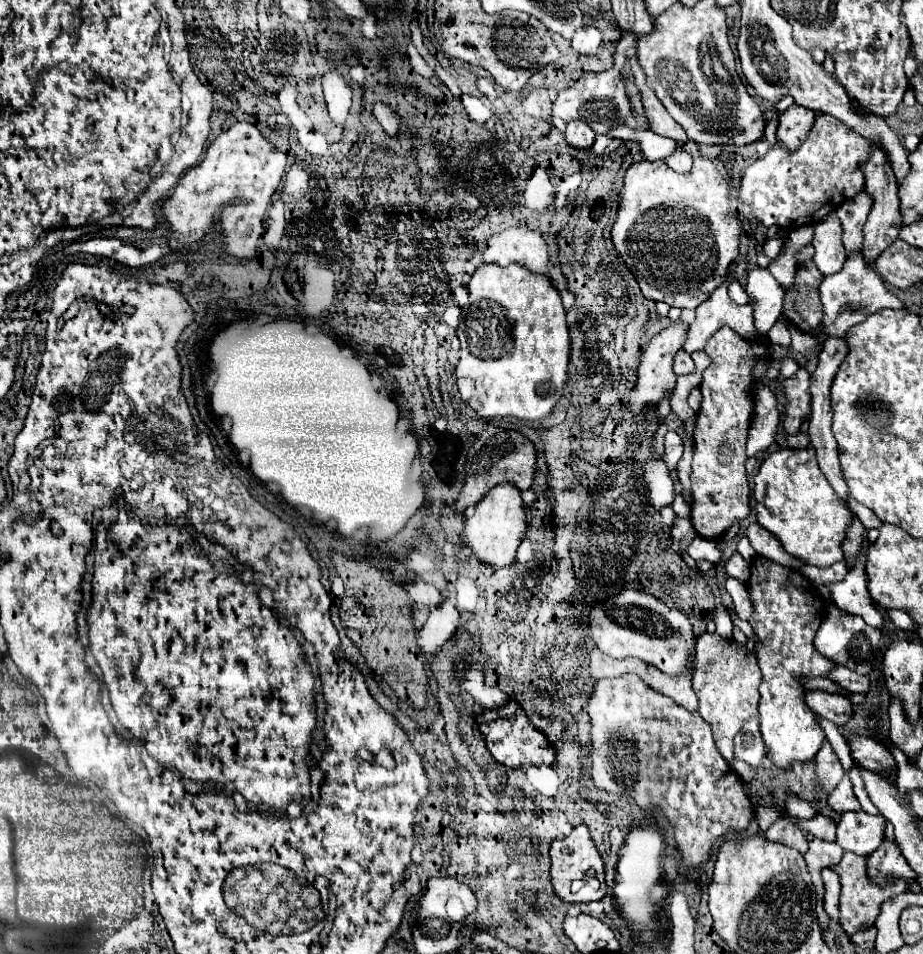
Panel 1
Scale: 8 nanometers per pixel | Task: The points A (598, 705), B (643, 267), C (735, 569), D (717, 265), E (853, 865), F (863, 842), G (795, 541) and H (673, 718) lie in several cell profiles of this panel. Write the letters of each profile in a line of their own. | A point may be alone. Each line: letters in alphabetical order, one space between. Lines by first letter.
A H
B D
C
E
F
G

